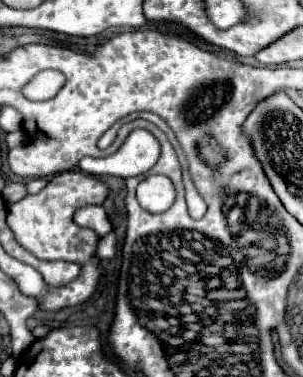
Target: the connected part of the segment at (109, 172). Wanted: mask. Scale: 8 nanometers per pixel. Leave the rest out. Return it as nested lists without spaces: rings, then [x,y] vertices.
[[[134,130],[122,148],[108,158],[82,158],[78,168],[96,176],[130,178],[148,172],[160,156],[158,140],[146,130]]]

